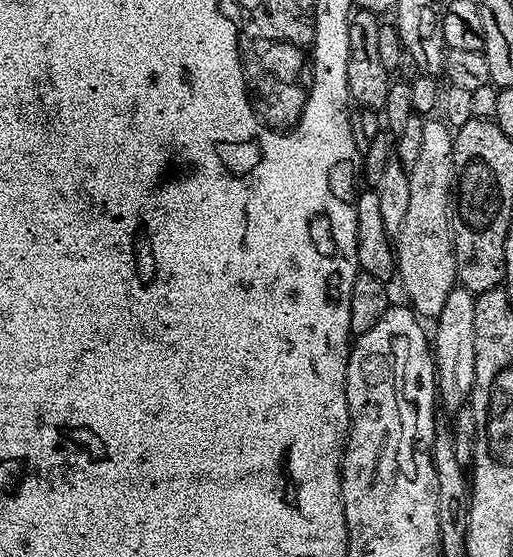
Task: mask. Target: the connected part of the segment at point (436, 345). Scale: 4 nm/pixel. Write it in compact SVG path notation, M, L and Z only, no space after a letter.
M455 287L451 295L447 295L447 303L443 303L443 311L435 318L434 329L431 329L431 352L433 368L437 375L437 395L439 405L450 411L466 408L473 395L475 383L475 303L476 296L469 289Z

